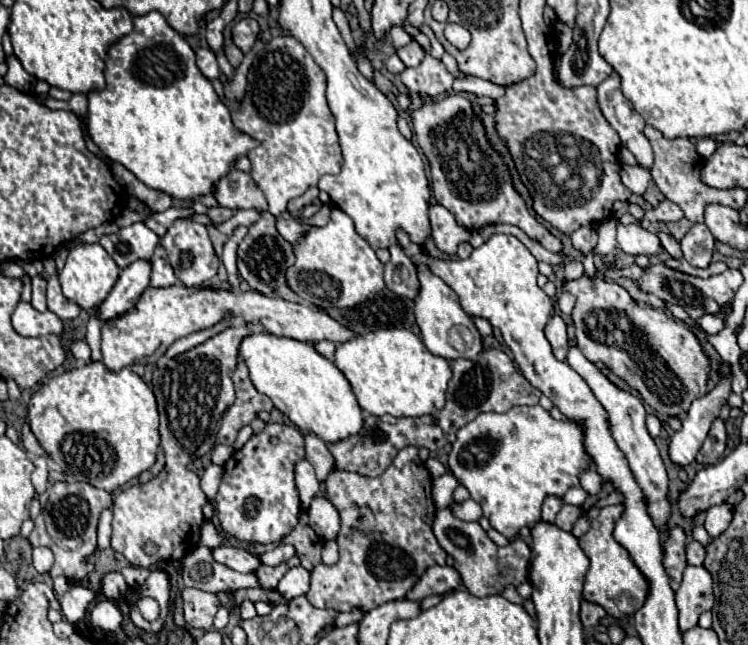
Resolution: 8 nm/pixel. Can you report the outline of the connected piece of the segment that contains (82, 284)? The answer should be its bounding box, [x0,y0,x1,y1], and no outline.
[59,244,119,312]

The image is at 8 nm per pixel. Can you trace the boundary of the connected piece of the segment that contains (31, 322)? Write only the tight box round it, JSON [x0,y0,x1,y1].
[13,302,63,336]

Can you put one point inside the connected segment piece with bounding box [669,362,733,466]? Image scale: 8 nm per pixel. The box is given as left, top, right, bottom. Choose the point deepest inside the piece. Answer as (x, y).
(684, 446)

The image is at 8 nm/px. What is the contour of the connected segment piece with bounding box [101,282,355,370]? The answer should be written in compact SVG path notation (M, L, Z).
M177 282L169 288L153 288L153 286L145 288L131 312L125 312L103 324L101 328L103 364L109 370L121 370L135 362L141 364L157 362L177 338L183 338L197 330L211 328L223 318L243 318L249 324L263 326L267 332L275 336L289 336L301 342L331 340L339 344L355 336L325 312L303 304L287 302L281 296L265 296L255 290L231 292L213 288L187 288L181 282Z

